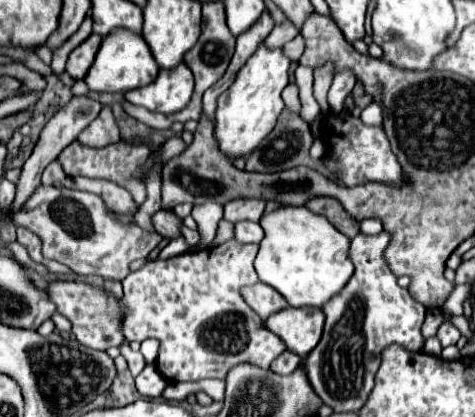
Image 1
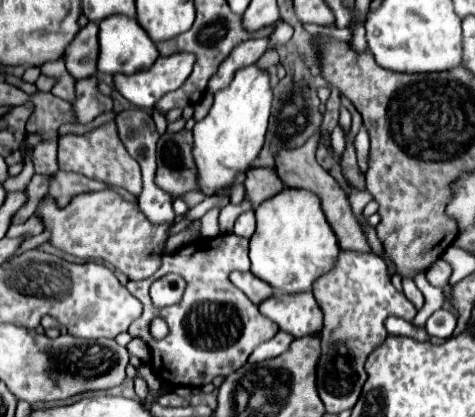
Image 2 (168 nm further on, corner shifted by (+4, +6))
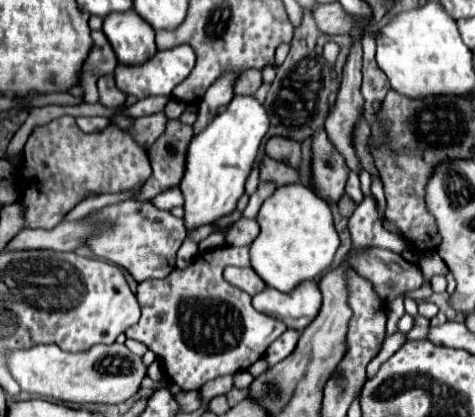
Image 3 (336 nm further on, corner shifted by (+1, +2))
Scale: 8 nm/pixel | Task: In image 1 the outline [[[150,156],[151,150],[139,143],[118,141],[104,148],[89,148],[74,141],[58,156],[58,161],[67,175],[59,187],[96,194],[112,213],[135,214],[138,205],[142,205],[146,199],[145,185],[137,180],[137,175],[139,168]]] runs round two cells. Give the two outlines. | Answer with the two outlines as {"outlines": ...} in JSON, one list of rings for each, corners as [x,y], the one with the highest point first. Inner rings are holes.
{"outlines":[[[[77,141],[72,142],[58,156],[58,161],[67,176],[87,176],[87,178],[103,178],[111,180],[116,184],[123,186],[130,192],[135,200],[135,205],[142,205],[146,199],[145,185],[137,180],[139,168],[151,156],[151,150],[146,145],[124,141],[118,141],[116,144],[104,146],[104,148],[89,148]]],[[[65,176],[59,187],[76,189],[96,194],[112,213],[137,213],[138,205],[130,192],[123,186],[103,178],[87,178],[87,176]]]]}

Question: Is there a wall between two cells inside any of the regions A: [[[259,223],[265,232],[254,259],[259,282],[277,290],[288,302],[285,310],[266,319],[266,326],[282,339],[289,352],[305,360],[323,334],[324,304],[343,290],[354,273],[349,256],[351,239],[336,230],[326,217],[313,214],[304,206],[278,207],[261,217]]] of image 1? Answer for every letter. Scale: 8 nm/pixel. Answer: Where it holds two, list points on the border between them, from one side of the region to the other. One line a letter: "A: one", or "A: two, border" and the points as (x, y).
A: two, border (288, 305), (294, 307), (308, 305), (321, 309)

